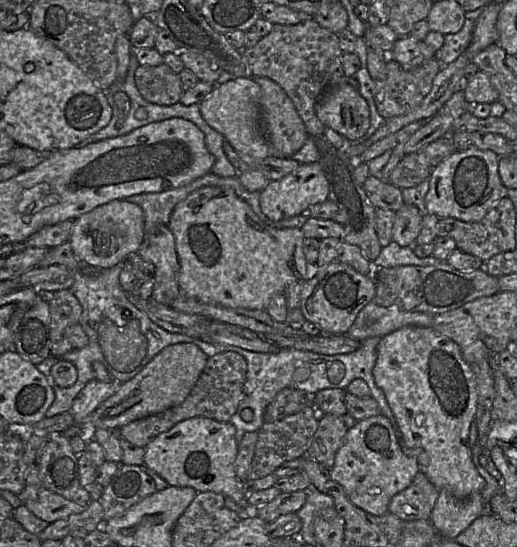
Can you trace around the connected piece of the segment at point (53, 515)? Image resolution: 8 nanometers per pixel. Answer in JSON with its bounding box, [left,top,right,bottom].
[23,486,86,524]

